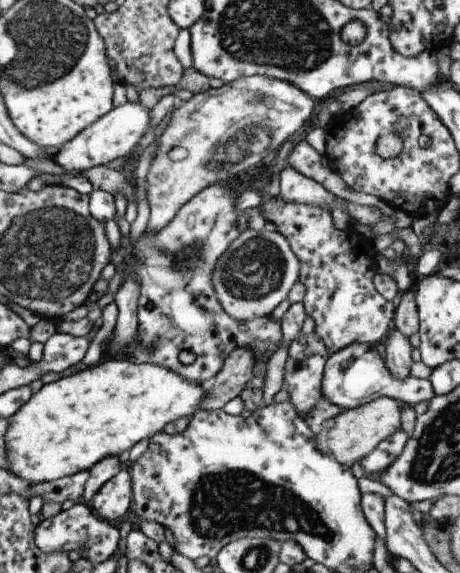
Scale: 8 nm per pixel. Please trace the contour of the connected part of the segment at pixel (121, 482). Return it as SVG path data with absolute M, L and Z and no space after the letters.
M123 466L94 493L89 506L102 521L117 525L130 508L130 500L130 475Z

